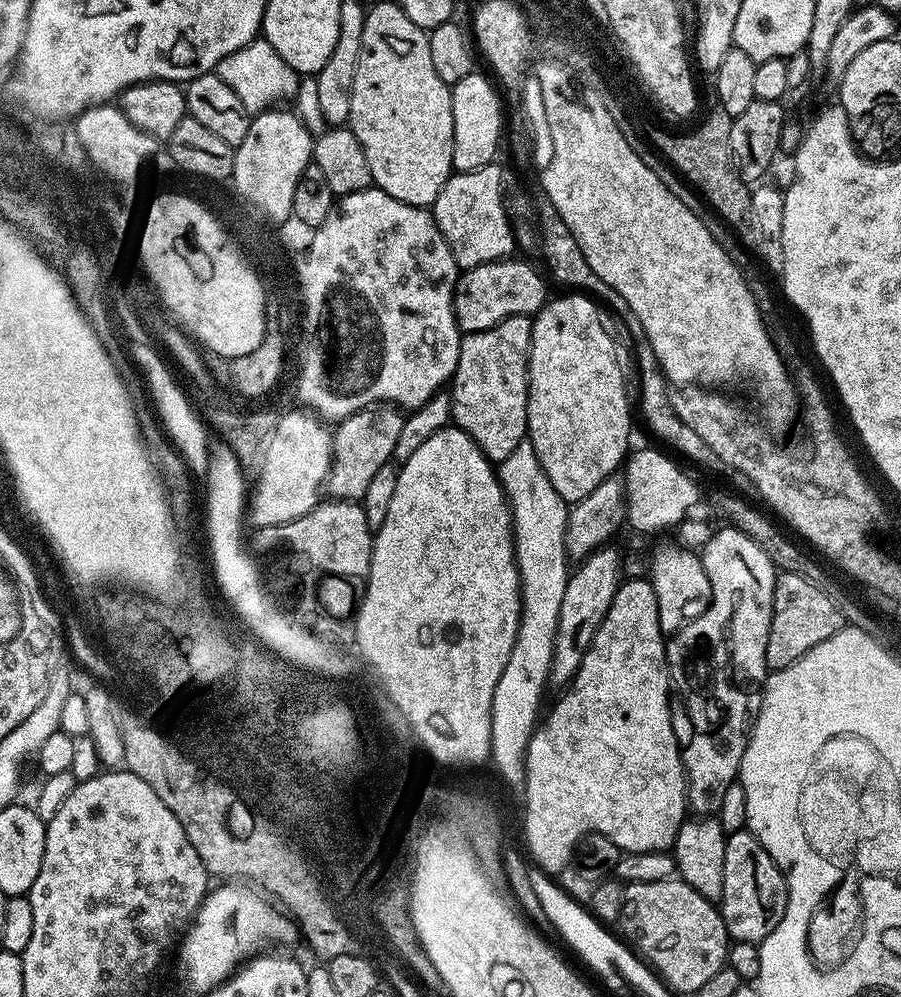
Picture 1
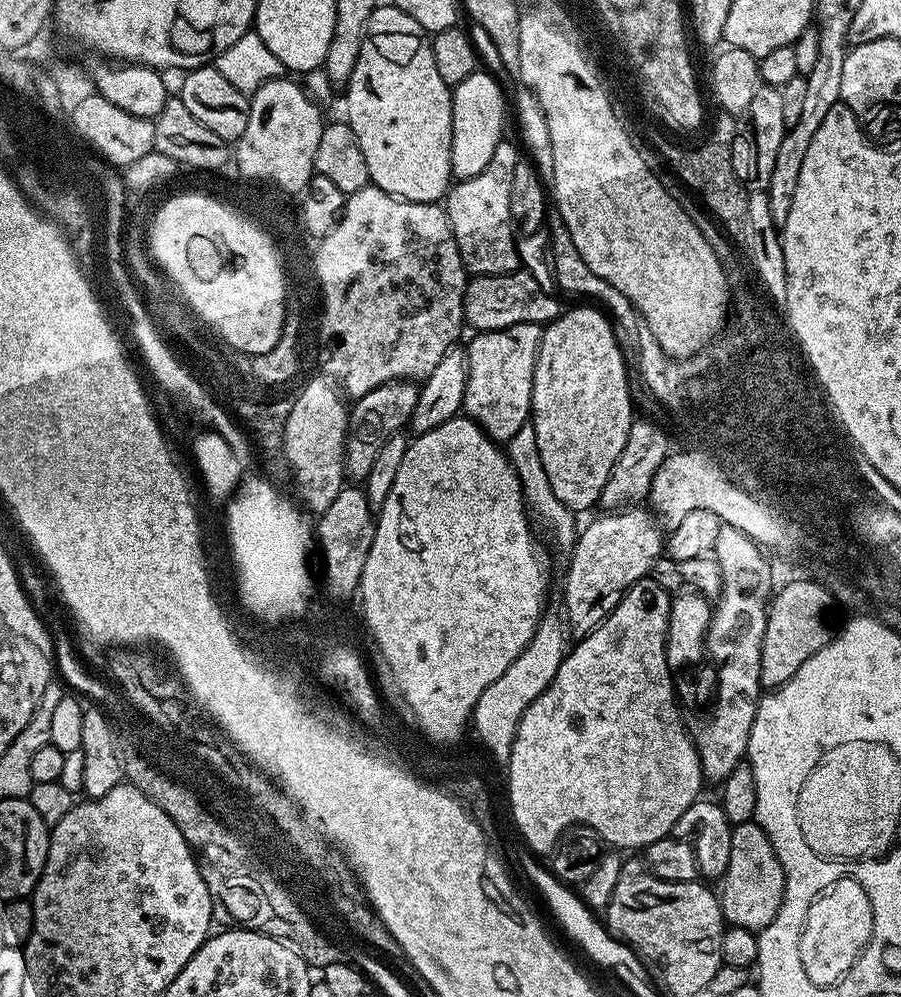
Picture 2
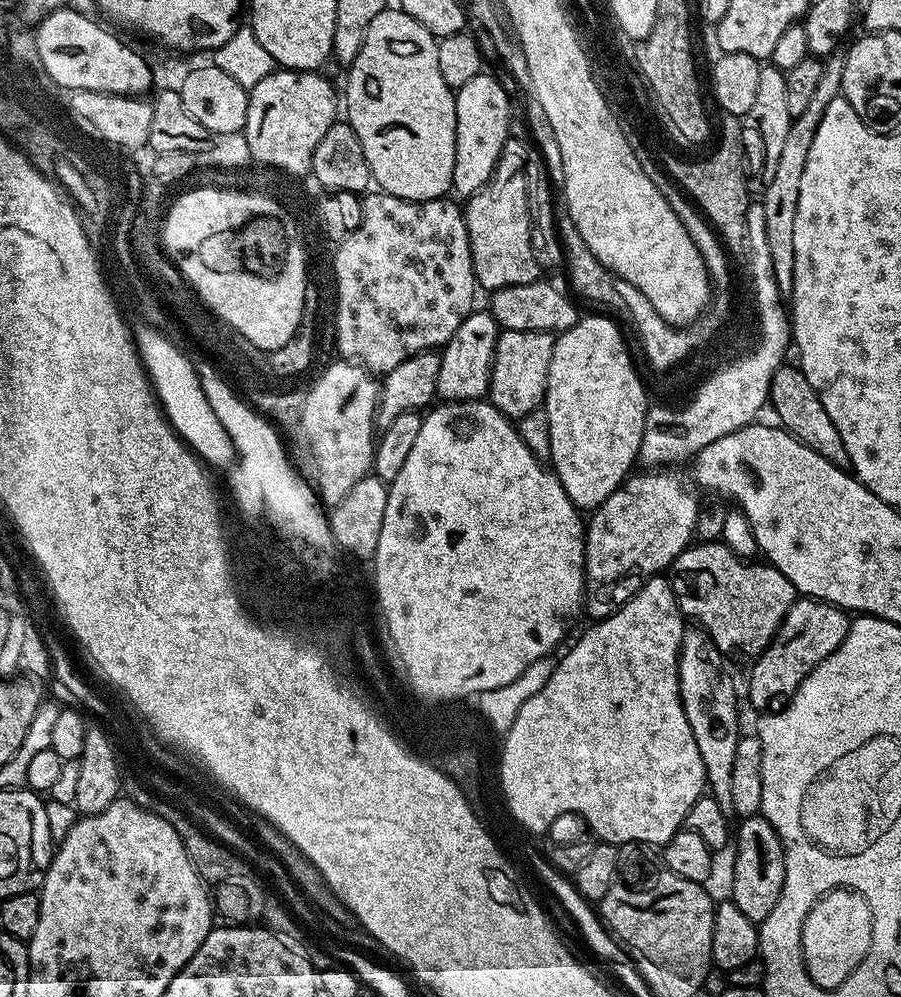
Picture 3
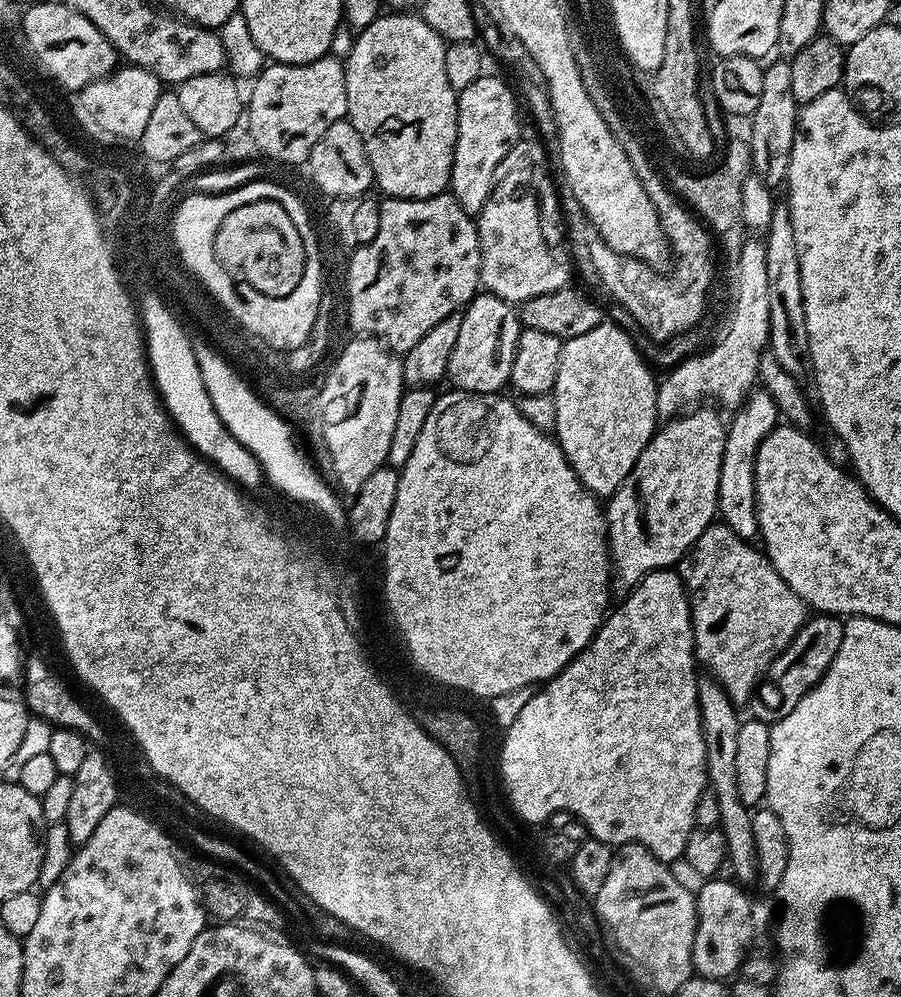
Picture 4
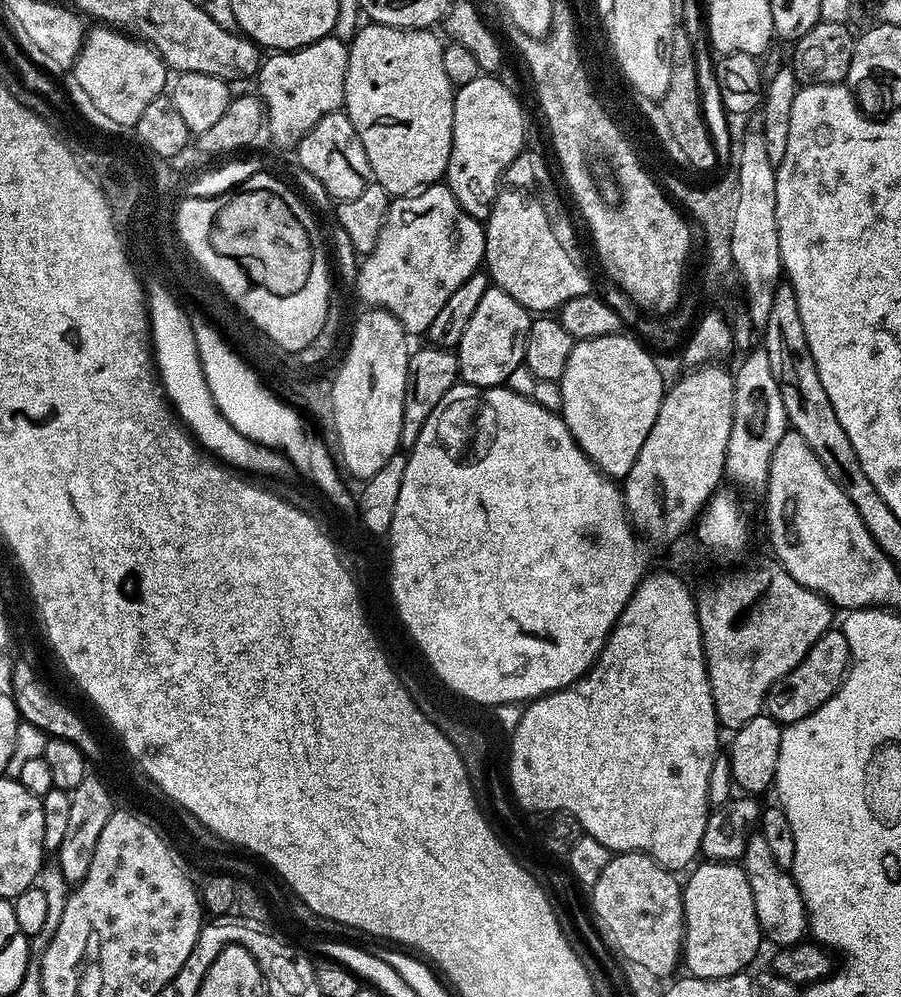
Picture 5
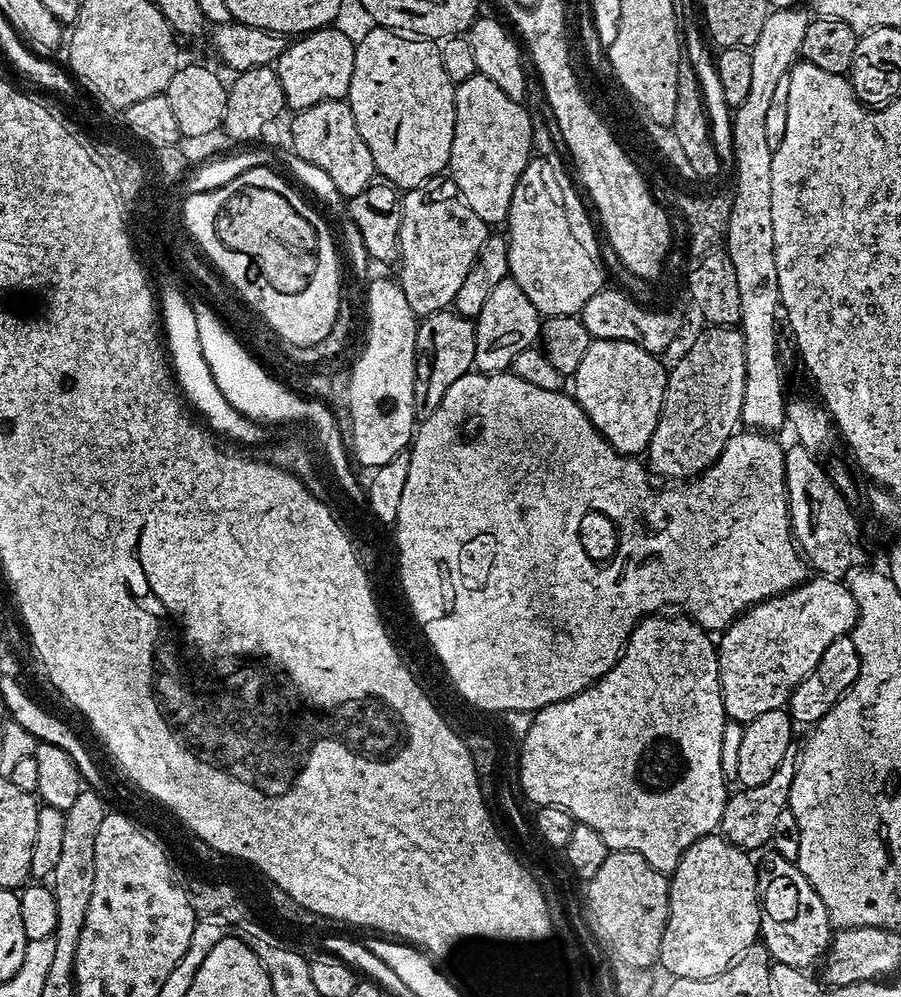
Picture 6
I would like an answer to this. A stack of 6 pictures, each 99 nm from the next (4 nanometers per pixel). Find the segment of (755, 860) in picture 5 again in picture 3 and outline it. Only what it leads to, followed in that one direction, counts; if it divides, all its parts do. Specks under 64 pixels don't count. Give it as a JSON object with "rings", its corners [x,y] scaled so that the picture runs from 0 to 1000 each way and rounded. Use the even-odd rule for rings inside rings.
{"rings":[[[764,628],[759,631],[755,658],[752,660],[752,684],[755,685],[755,703],[757,712],[761,712],[761,724],[766,724],[766,732],[770,736],[770,744],[775,744],[775,756],[779,756],[781,781],[785,793],[795,801],[801,816],[811,819],[815,815],[815,799],[812,778],[815,771],[815,751],[819,748],[824,737],[821,731],[821,710],[817,707],[817,686],[808,675],[804,655],[792,648],[792,644],[776,628]]]}

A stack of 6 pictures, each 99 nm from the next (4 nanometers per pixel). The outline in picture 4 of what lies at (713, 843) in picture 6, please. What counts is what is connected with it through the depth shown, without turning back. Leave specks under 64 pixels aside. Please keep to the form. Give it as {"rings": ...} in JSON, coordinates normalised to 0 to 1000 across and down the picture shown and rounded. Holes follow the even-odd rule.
{"rings":[[[786,881],[780,884],[777,893],[771,896],[774,909],[774,935],[769,949],[769,967],[771,974],[782,983],[807,984],[807,979],[816,980],[826,968],[836,950],[835,942],[839,939],[839,927],[835,924],[835,907],[825,890],[816,882]]]}

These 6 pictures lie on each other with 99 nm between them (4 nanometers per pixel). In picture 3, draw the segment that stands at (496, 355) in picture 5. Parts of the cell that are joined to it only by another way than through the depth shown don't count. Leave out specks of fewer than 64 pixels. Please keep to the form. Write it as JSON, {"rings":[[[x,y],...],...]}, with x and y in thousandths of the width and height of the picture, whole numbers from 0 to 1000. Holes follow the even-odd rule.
{"rings":[[[526,311],[516,319],[513,327],[504,331],[504,339],[499,339],[499,343],[493,346],[488,353],[491,368],[486,370],[484,396],[489,402],[531,401],[541,398],[546,360],[550,354],[550,341],[556,332],[555,326],[542,311]]]}

